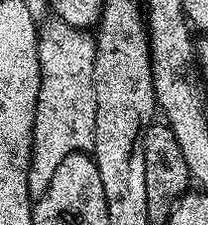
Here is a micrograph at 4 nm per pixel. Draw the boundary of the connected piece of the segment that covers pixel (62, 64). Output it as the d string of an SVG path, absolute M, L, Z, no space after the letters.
M48 18L47 24L39 27L39 64L41 65L41 85L37 93L37 109L33 125L33 145L31 146L31 168L27 174L27 184L32 200L42 197L57 173L57 165L65 157L86 152L95 141L97 121L97 89L93 69L95 68L95 40L86 30L65 25L57 18Z

